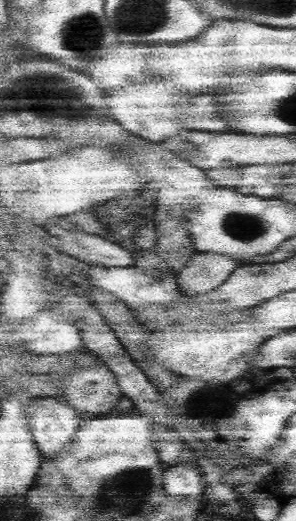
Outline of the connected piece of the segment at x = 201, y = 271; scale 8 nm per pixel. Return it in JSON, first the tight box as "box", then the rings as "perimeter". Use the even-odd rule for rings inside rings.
{"box":[172,252,240,296],"perimeter":[[[200,252],[175,272],[172,283],[177,283],[180,293],[190,296],[216,289],[240,267],[240,263],[228,255]]]}

